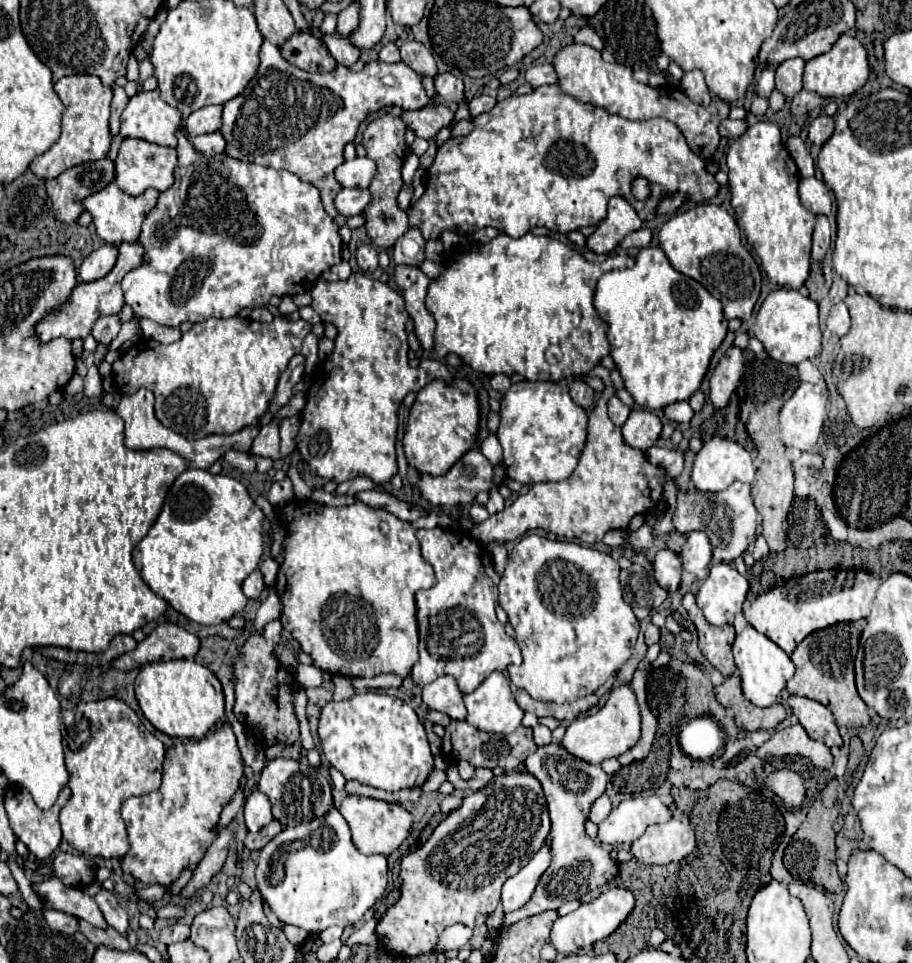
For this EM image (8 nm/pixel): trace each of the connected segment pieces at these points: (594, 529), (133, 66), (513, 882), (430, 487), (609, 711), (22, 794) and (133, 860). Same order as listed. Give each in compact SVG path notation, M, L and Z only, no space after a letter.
M598 365L588 376L600 378L605 389L598 402L588 408L588 436L578 458L576 470L560 482L538 482L526 494L518 496L502 512L492 514L488 520L474 524L470 536L482 546L496 542L508 542L520 538L526 530L542 528L554 532L558 538L582 540L584 544L596 544L608 530L624 530L632 516L648 514L650 510L666 510L662 482L664 472L650 464L642 450L630 448L622 440L622 432L606 414L606 402L615 394L610 370Z
M136 48L133 49L127 63L126 78L128 81L137 82L140 74L139 74L139 63L136 59L135 51L136 51Z
M546 844L516 876L512 876L504 882L504 886L502 886L504 914L522 908L530 900L530 896L532 896L540 876L548 868L548 864L550 864L550 844Z
M470 450L466 452L446 474L442 476L430 476L430 474L420 474L418 478L418 488L422 492L422 498L430 502L432 506L456 506L456 504L472 504L476 494L480 490L490 490L492 488L492 476L494 476L494 466L488 462L488 458L478 452Z
M620 684L610 692L606 704L598 710L598 714L576 718L562 738L562 746L574 756L588 764L600 764L608 758L618 758L626 750L630 750L640 738L640 708L634 692L628 684Z
M10 784L10 786L6 788L4 806L6 806L6 812L8 812L10 828L14 830L16 838L18 838L20 842L24 842L24 844L28 846L28 850L30 850L38 860L42 860L42 862L50 860L50 856L54 854L54 850L58 848L58 844L60 844L60 840L62 840L62 830L60 830L60 822L58 822L58 812L62 810L62 806L64 806L68 800L70 800L70 788L66 786L66 788L60 792L56 804L54 804L50 810L44 812L44 810L40 810L40 808L32 802L32 798L30 798L30 794L28 794L26 788L22 788L22 786L18 786L18 784Z
M224 722L216 732L200 738L200 740L176 740L172 748L166 750L164 762L164 780L162 786L146 796L132 796L122 804L122 818L128 826L130 850L122 858L124 872L132 874L142 884L172 884L182 870L194 870L196 864L206 854L208 846L218 836L218 820L224 804L228 804L240 784L244 774L244 762L236 744L236 736L232 732L232 724Z

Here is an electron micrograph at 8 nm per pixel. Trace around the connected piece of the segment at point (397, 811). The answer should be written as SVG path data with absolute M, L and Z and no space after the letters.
M354 794L346 796L342 800L340 814L350 824L354 846L362 854L384 854L384 856L392 854L408 838L410 828L412 828L412 814L408 810L404 810L400 804L364 798L364 796L354 796Z

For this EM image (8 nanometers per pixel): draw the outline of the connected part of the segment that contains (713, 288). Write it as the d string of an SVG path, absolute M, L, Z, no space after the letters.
M698 204L682 214L676 214L660 228L660 248L668 256L670 264L700 282L714 298L724 304L724 316L728 320L750 318L760 294L762 278L756 260L742 246L740 228L736 220L716 204Z

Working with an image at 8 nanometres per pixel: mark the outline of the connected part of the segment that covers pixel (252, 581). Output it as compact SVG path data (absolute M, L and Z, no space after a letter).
M256 568L246 580L244 580L244 594L248 596L248 598L258 598L260 594L262 594L262 590L264 590L264 580L262 580L262 572Z

